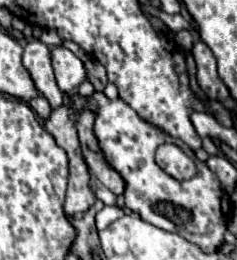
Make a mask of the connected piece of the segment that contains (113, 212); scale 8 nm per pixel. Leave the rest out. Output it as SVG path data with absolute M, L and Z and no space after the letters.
M104 207L102 211L98 211L95 218L97 230L105 229L112 221L116 221L116 219L122 217L122 215L124 215L124 209L120 209L120 207Z

